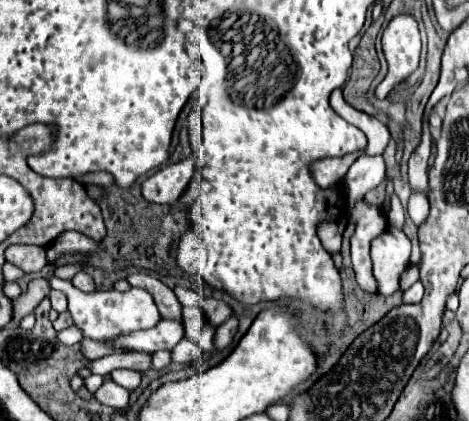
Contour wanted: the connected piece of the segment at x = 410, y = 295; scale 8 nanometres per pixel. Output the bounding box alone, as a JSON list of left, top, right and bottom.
[402,281,424,303]

